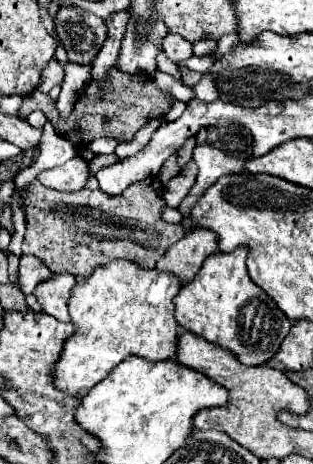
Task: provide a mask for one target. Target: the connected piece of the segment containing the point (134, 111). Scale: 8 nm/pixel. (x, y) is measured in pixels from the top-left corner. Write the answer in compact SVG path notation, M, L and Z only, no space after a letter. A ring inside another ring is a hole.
M114 67L114 69L110 69L110 73L106 73L104 79L92 79L82 89L68 119L60 119L56 101L52 101L52 97L48 93L42 93L38 89L34 89L30 95L24 97L18 117L26 119L32 111L38 109L54 125L54 129L60 137L70 141L76 149L84 149L90 141L94 141L98 137L114 137L114 139L124 139L124 141L132 139L134 133L140 129L140 125L148 123L152 117L168 113L172 103L174 103L172 97L168 93L162 93L154 85L154 81L148 79L148 75L144 75L144 73L126 75ZM102 83L108 83L108 89L102 89Z

